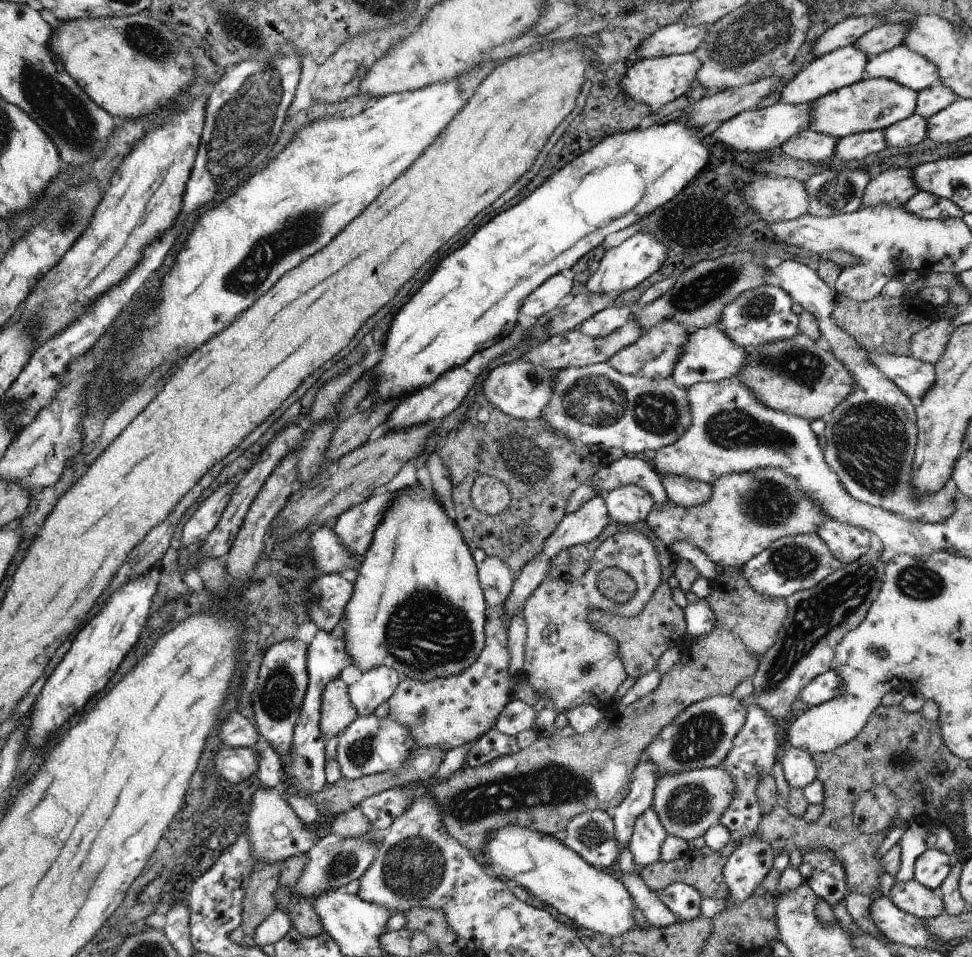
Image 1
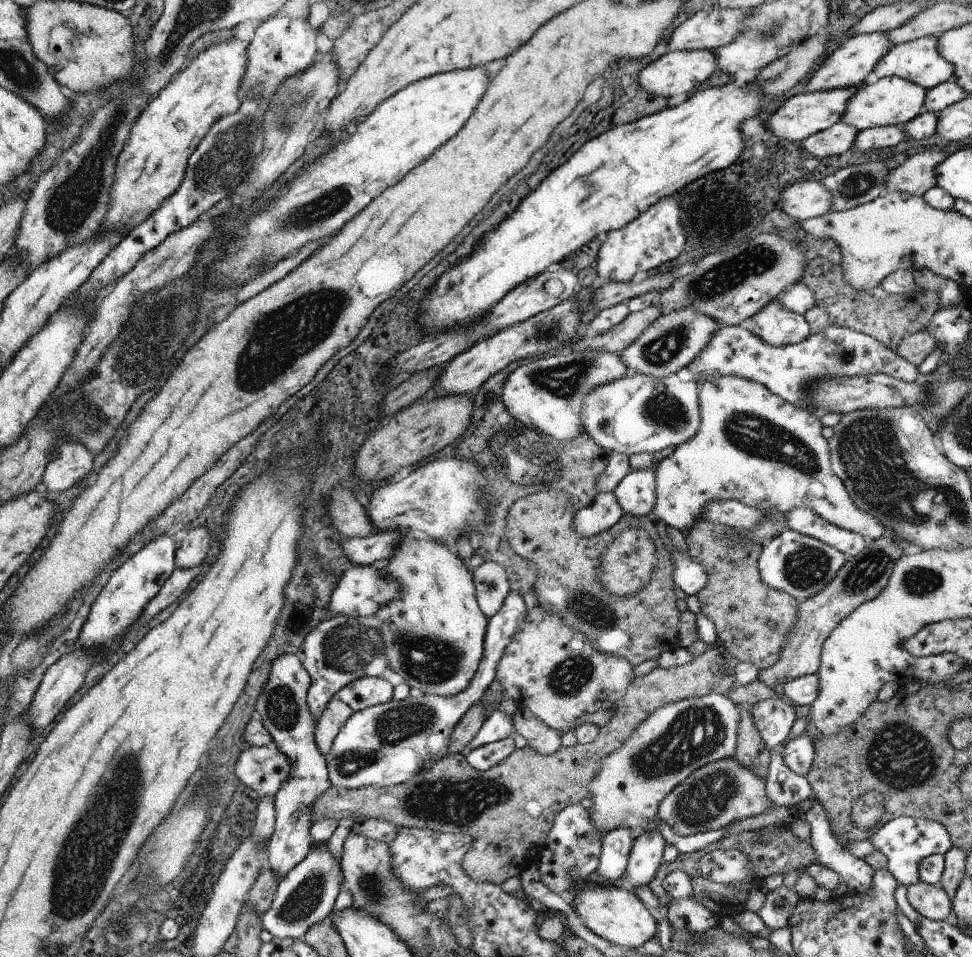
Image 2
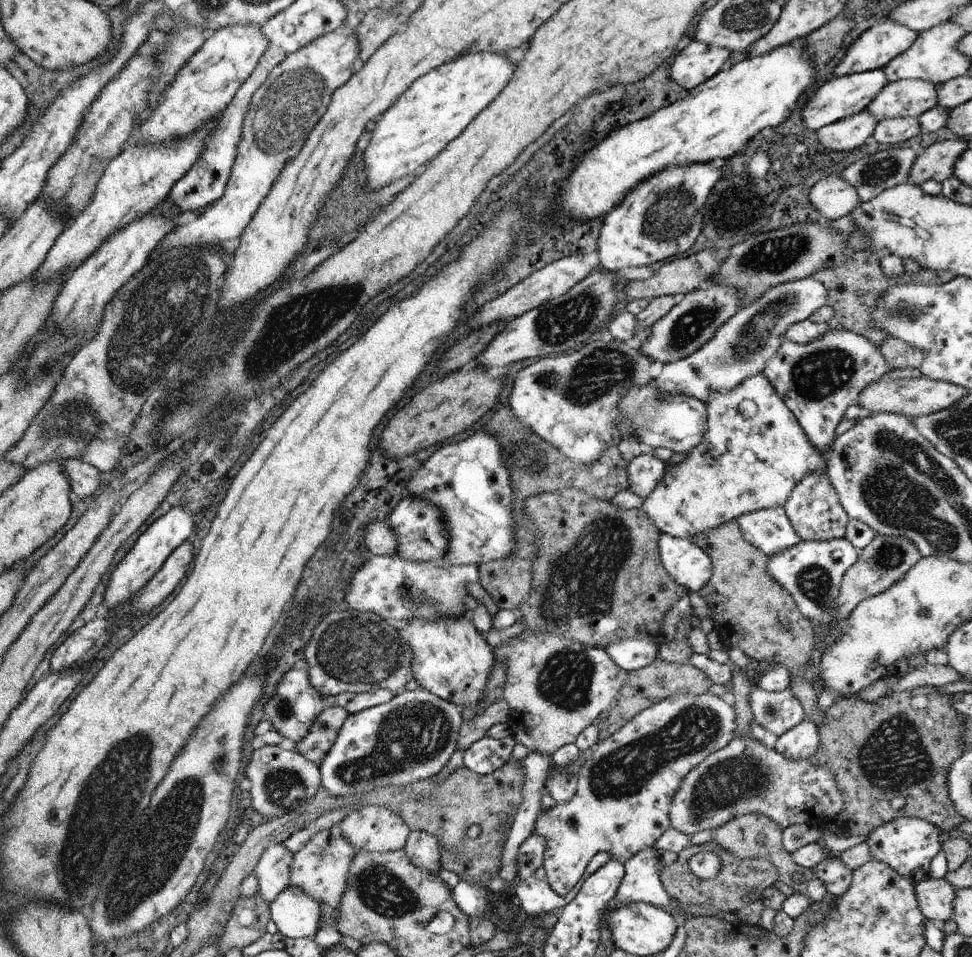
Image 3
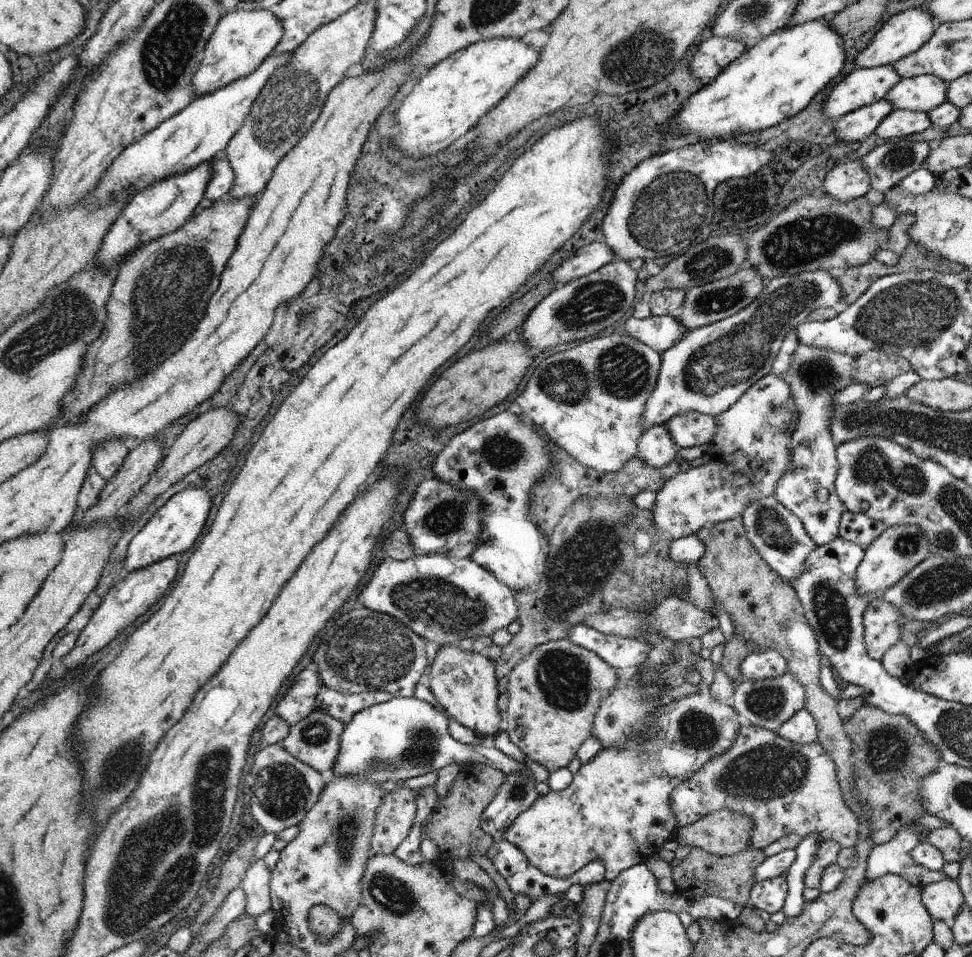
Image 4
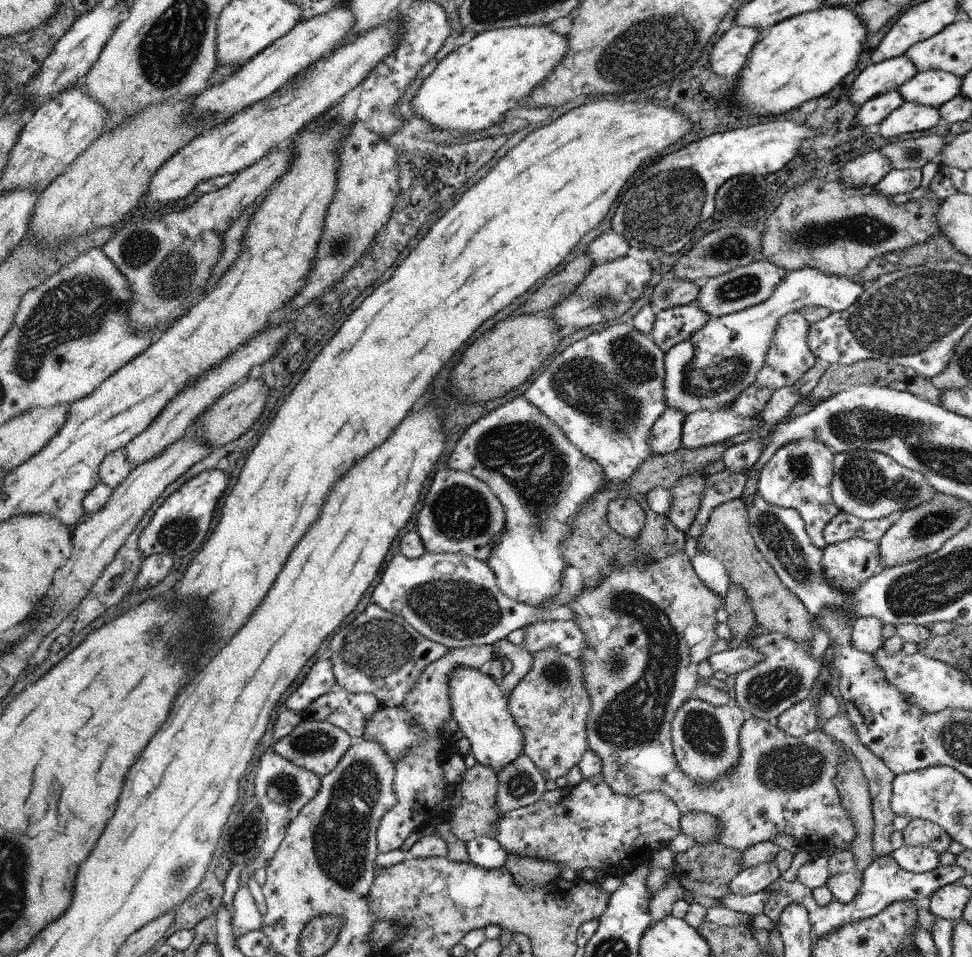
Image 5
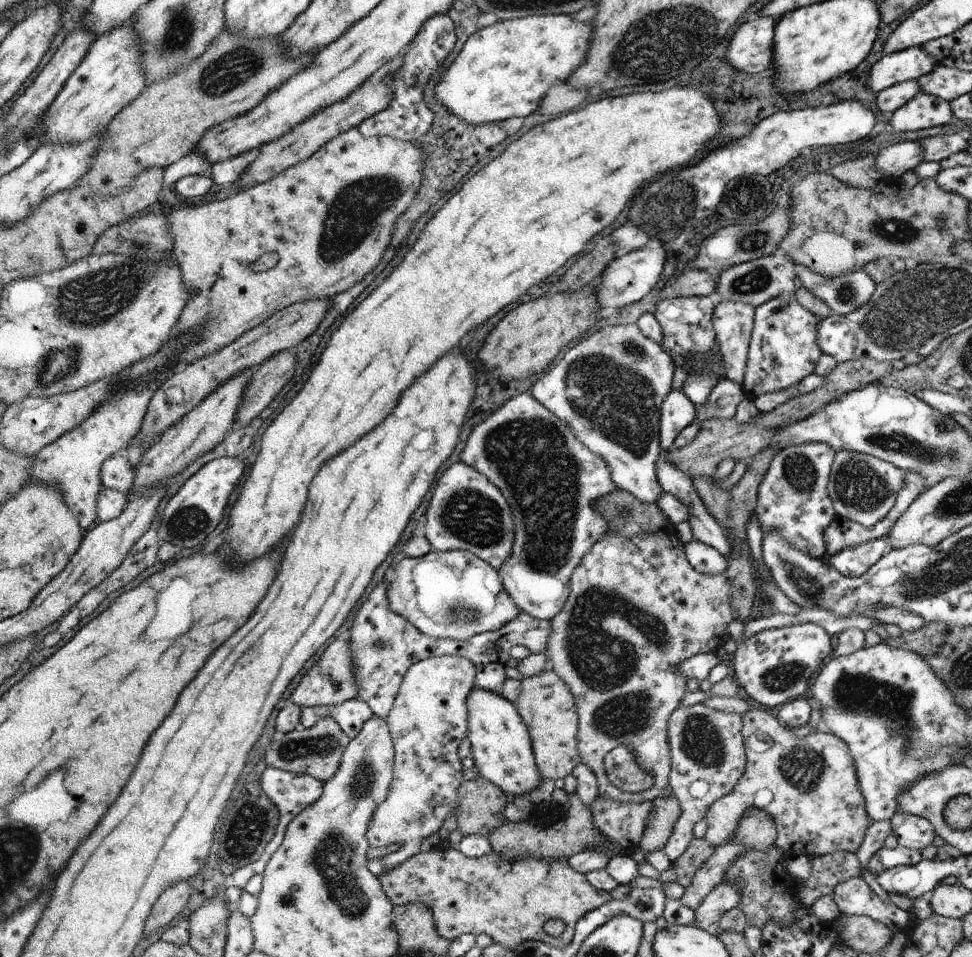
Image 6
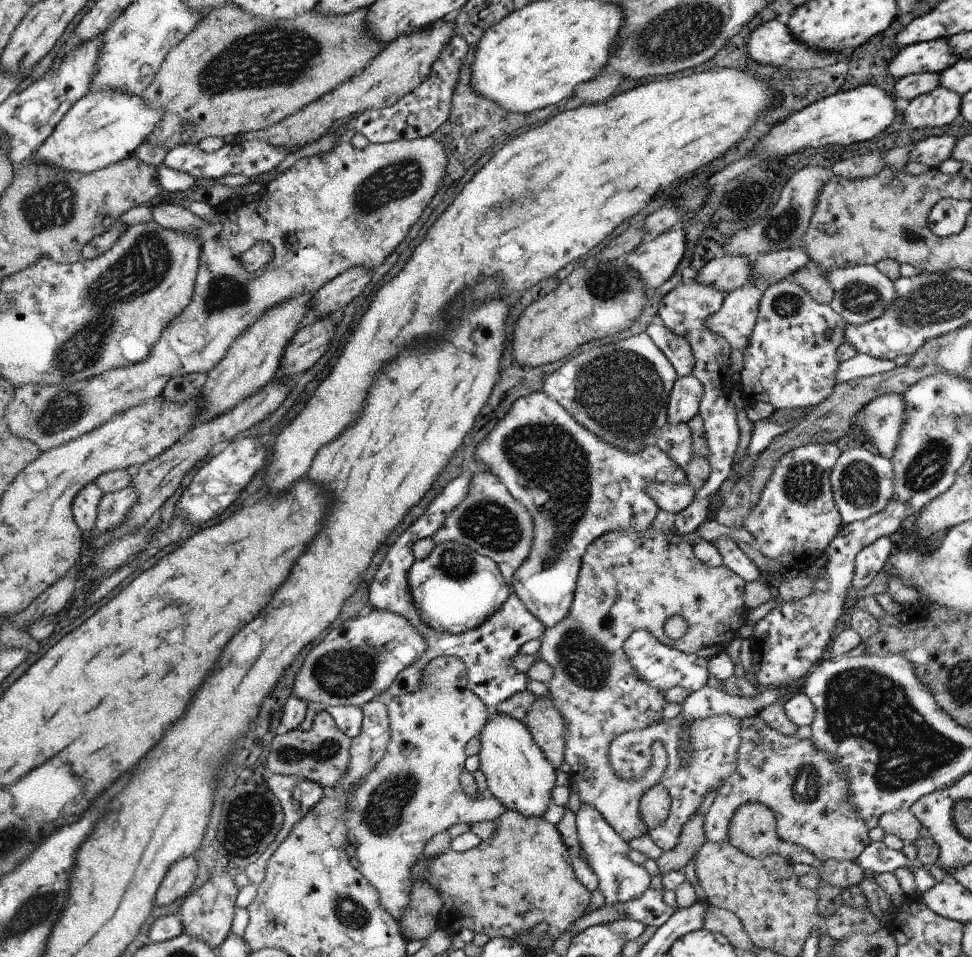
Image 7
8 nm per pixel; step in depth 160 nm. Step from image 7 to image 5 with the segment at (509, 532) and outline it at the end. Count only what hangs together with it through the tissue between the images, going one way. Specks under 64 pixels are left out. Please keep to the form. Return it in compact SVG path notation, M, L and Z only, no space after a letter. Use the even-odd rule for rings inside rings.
M442 466L428 486L418 519L418 534L426 551L460 553L485 561L504 530L506 512L495 492L482 479Z

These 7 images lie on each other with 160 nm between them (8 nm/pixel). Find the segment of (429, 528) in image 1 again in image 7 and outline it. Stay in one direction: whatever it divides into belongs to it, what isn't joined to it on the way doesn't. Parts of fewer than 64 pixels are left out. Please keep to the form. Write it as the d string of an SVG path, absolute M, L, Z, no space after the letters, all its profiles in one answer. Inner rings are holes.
M493 710L492 716L487 718L486 725L483 726L478 739L481 744L478 753L479 770L486 777L488 790L500 800L507 810L530 815L531 817L542 817L550 804L551 790L555 788L557 770L551 762L548 762L546 755L535 741L529 728L523 721L512 718L508 714L496 713L496 710Z

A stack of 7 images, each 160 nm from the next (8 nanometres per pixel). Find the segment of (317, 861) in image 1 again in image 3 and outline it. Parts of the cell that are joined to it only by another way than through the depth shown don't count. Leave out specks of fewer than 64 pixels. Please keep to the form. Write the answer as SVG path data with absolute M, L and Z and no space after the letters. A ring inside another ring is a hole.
M287 887L269 904L271 919L286 938L315 938L320 920L320 904L302 894L300 888Z

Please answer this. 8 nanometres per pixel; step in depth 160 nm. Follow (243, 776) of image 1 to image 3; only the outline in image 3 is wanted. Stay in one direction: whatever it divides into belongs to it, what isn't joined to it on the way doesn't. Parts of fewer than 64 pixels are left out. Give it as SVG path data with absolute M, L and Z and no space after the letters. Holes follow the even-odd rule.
M278 745L262 746L254 750L250 762L245 765L246 777L250 780L252 808L267 819L278 818L290 810L302 809L321 789L318 764L306 760L302 754L292 750L282 750Z

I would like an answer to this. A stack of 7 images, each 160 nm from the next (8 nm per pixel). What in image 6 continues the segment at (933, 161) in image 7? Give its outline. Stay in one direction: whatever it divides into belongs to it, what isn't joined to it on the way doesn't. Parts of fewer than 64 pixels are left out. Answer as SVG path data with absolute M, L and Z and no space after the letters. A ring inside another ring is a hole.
M905 141L883 148L874 158L874 166L885 178L901 178L902 174L922 162L924 151L914 141Z

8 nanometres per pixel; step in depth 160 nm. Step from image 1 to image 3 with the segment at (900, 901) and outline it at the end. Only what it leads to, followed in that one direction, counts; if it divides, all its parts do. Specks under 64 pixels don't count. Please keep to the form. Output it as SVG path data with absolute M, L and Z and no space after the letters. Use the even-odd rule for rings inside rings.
M931 878L915 886L918 907L926 919L946 922L953 919L954 889L945 878Z

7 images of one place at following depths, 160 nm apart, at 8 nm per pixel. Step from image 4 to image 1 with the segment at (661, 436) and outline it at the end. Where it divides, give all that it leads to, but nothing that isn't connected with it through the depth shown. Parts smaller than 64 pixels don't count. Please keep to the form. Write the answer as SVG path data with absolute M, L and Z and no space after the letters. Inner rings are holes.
M636 484L618 486L605 494L603 500L610 520L616 524L632 525L645 521L655 506L652 496Z

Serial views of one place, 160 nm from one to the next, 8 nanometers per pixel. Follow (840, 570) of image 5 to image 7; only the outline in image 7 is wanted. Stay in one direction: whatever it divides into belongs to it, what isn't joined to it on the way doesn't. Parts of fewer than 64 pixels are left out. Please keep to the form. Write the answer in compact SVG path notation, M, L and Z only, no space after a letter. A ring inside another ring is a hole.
M882 537L875 540L870 546L861 550L855 556L854 576L851 585L856 590L868 586L880 570L885 565L886 559L895 552L897 543L892 541L890 537Z

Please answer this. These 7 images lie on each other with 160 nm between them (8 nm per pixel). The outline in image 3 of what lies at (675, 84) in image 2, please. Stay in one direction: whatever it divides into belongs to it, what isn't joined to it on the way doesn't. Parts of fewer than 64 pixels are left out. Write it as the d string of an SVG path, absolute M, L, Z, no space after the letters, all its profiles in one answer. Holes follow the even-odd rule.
M694 40L674 58L670 80L688 92L719 74L731 54L726 48Z

